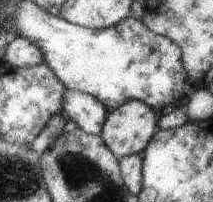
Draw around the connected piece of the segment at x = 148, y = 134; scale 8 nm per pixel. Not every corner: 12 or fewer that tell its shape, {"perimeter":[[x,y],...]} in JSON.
{"perimeter":[[150,104],[108,115],[102,140],[118,159],[142,154],[159,132]]}

